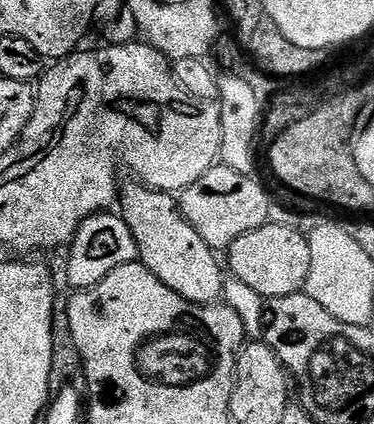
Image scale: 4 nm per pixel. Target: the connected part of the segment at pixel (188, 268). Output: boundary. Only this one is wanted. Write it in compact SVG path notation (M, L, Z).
M130 180L130 183L123 185L120 190L120 206L122 210L120 216L128 224L132 232L132 240L136 240L138 249L138 261L152 272L152 276L159 278L172 292L184 296L184 300L195 302L198 306L209 306L217 303L223 297L224 266L218 263L219 255L204 240L200 240L200 235L192 224L182 214L182 207L179 199L174 198L165 189L154 190L137 180Z

